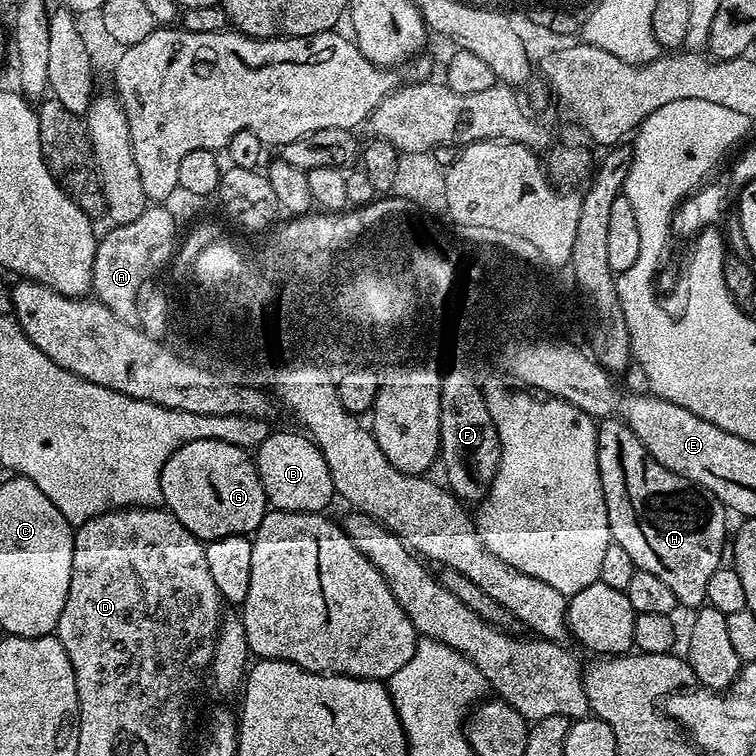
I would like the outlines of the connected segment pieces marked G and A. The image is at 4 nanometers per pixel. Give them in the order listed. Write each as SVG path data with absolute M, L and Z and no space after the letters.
M195 440L184 444L166 462L160 479L162 504L190 534L205 542L223 536L248 536L255 533L266 511L262 482L256 473L253 457L245 449L221 440Z
M150 206L139 218L129 224L117 224L109 227L109 232L99 237L94 254L94 274L92 275L92 292L99 300L127 324L139 326L143 331L160 334L164 328L164 315L168 312L168 300L156 289L156 275L169 267L170 261L178 247L176 220L164 209L164 206Z

